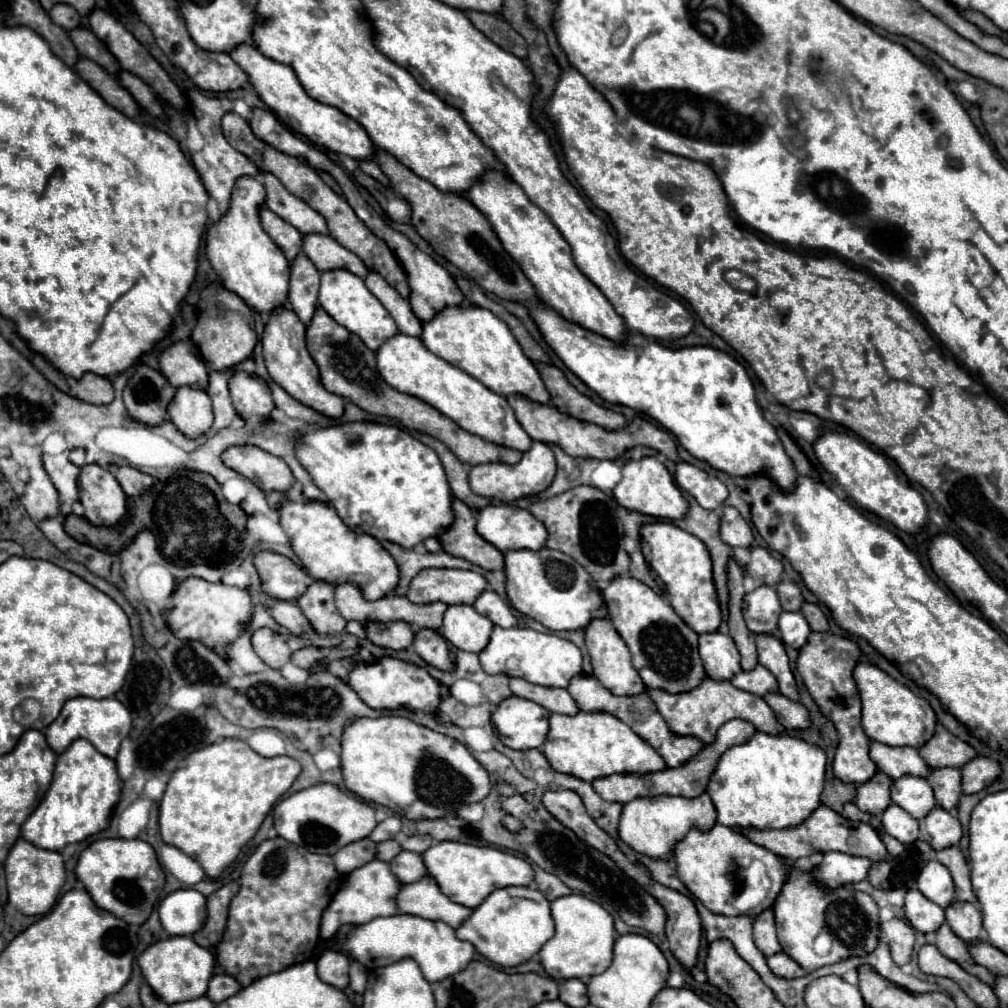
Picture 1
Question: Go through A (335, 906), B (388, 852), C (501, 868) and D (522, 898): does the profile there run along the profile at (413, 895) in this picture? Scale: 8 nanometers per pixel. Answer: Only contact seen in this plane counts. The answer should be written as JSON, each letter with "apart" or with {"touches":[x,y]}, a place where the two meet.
{"A":{"touches":[396,899]},"B":"apart","C":{"touches":[446,894]},"D":{"touches":[466,919]}}

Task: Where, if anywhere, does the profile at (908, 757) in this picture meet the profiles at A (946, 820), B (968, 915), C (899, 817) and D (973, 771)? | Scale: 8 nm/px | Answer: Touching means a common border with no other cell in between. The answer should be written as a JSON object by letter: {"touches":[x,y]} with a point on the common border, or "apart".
{"A":"apart","B":"apart","C":"apart","D":"apart"}

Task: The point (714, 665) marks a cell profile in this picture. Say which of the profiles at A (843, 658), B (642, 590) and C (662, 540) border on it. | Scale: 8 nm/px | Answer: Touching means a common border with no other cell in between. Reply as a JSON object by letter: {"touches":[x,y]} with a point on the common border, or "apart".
{"A":"apart","B":{"touches":[700,655]},"C":{"touches":[708,632]}}

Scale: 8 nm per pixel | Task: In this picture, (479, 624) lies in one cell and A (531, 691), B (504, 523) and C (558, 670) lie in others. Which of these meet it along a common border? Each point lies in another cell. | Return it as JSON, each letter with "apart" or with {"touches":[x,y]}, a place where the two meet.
{"A":"apart","B":"apart","C":{"touches":[488,639]}}

